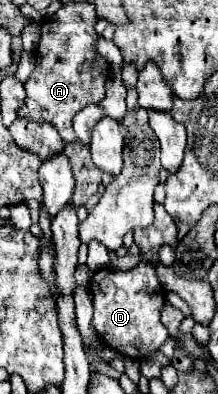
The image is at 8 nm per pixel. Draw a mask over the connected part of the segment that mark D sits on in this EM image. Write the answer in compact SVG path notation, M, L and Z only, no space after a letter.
M155 204L155 220L145 230L143 240L139 240L141 262L129 272L114 272L106 268L95 272L91 278L91 296L95 310L93 330L109 348L129 358L147 358L147 354L157 352L161 344L169 338L167 328L159 320L165 298L155 274L155 262L159 260L159 248L163 244L177 244L177 224L165 212L163 204Z

